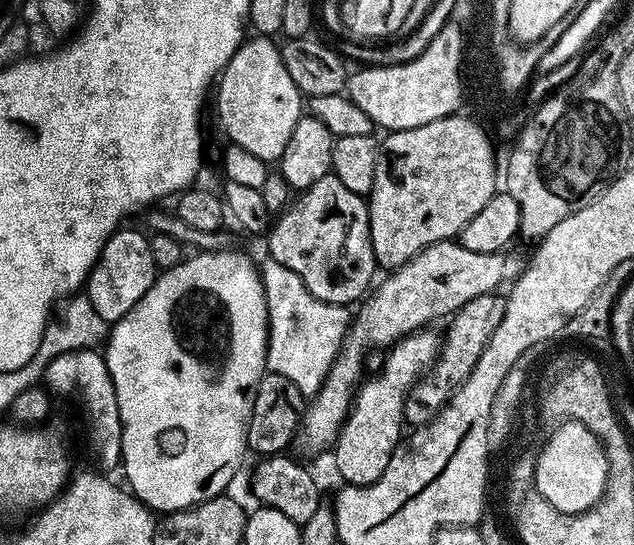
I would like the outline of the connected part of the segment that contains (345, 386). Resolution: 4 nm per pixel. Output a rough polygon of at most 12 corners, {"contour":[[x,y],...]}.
{"contour":[[430,243],[355,310],[298,434],[335,446],[369,350],[515,281],[512,251]]}

